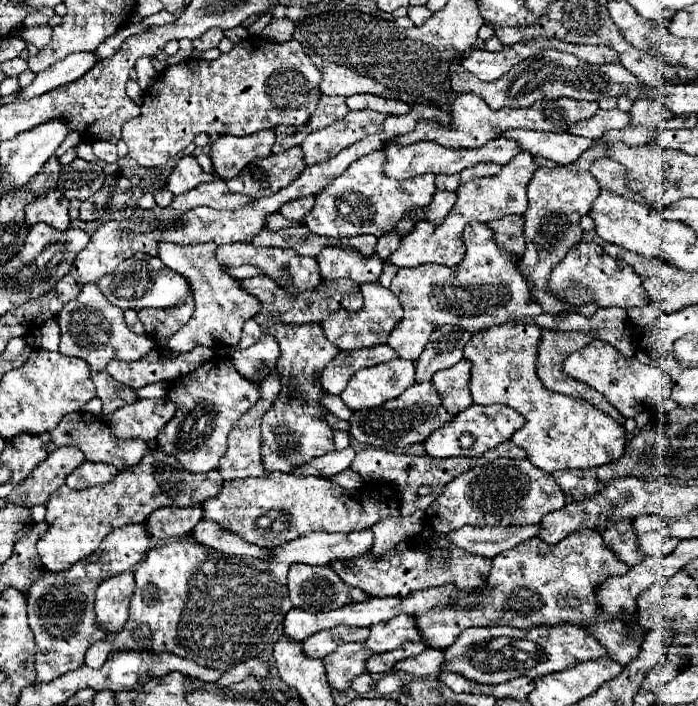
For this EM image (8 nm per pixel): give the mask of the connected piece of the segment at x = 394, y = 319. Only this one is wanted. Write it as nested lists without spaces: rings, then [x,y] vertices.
[[[372,283],[372,285],[362,285],[360,291],[364,295],[364,305],[360,311],[350,313],[346,309],[336,309],[336,311],[328,313],[324,321],[320,321],[320,327],[324,329],[326,339],[330,339],[340,351],[352,351],[352,349],[386,343],[390,331],[402,319],[400,301],[396,299],[396,295],[390,289],[382,287],[380,283]]]

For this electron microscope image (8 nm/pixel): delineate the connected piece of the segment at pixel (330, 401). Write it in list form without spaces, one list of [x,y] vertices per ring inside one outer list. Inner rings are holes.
[[[326,393],[322,405],[326,407],[326,412],[332,413],[342,420],[348,420],[353,413],[344,405],[344,401],[340,399],[340,396],[337,395],[328,395],[328,393]]]

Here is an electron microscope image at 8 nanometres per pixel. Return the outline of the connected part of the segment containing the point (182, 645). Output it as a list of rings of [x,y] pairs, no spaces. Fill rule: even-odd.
[[[370,529],[354,531],[354,533],[312,533],[282,547],[272,549],[274,559],[262,561],[232,561],[232,557],[212,551],[212,547],[204,547],[200,543],[184,543],[172,541],[148,551],[144,561],[138,563],[134,571],[136,589],[130,601],[130,617],[124,631],[116,633],[116,645],[120,649],[132,651],[152,651],[152,653],[174,653],[178,657],[186,657],[196,661],[198,665],[212,667],[218,671],[228,671],[236,663],[244,663],[244,659],[258,657],[270,641],[276,641],[280,635],[280,627],[286,611],[292,607],[288,599],[286,573],[292,563],[316,561],[316,565],[324,565],[330,561],[348,561],[360,555],[368,555],[374,543],[374,535]]]

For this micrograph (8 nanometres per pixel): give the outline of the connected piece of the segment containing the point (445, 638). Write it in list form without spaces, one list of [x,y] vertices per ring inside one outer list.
[[[578,531],[568,535],[556,545],[546,545],[538,537],[516,545],[492,559],[492,569],[486,585],[480,589],[480,599],[472,607],[432,607],[424,615],[414,617],[416,629],[426,639],[430,647],[446,649],[466,627],[494,627],[508,625],[518,629],[530,629],[540,623],[580,623],[588,625],[590,635],[594,635],[620,665],[630,663],[640,645],[626,637],[626,625],[622,621],[600,623],[598,603],[594,589],[610,575],[624,575],[628,565],[624,565],[612,551],[604,545],[602,535],[596,531]]]

